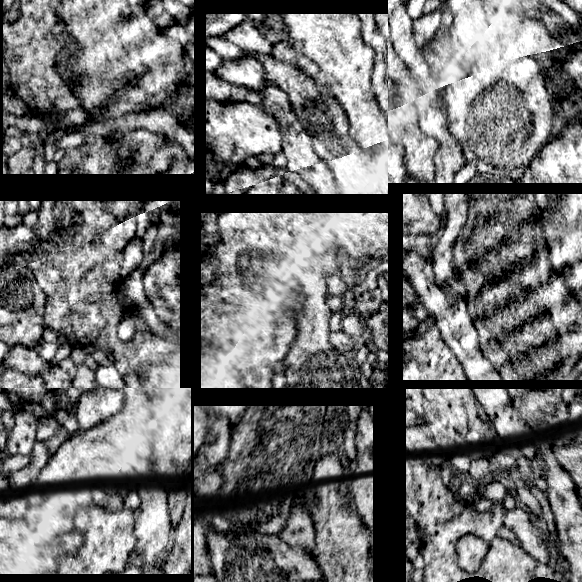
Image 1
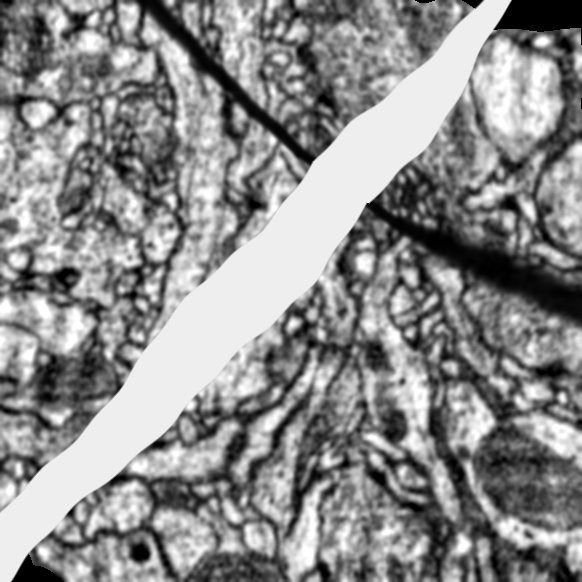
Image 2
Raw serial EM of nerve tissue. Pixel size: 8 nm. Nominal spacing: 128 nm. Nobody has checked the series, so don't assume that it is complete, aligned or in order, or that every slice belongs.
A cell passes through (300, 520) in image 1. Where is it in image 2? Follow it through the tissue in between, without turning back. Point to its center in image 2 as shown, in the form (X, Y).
(371, 550)

